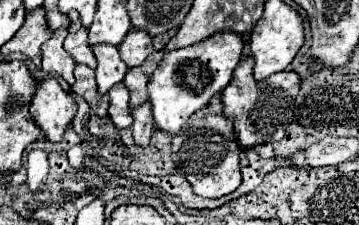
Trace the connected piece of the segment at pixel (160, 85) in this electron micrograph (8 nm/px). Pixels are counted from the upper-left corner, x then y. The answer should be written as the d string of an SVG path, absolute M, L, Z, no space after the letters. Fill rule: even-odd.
M233 31L213 33L213 37L207 37L205 41L185 49L167 51L149 81L149 101L153 105L155 125L163 131L177 133L197 109L205 107L215 93L229 85L231 75L241 59L241 51L243 39Z

